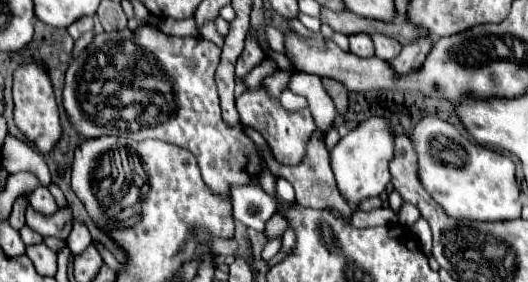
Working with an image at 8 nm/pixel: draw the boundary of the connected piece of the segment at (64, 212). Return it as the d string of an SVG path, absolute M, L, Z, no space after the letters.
M32 205L26 207L26 225L30 229L34 229L36 233L40 233L42 237L52 235L52 237L66 239L68 233L70 233L70 229L72 229L70 221L72 221L70 209L58 209L54 215L44 217L44 215L36 213Z

